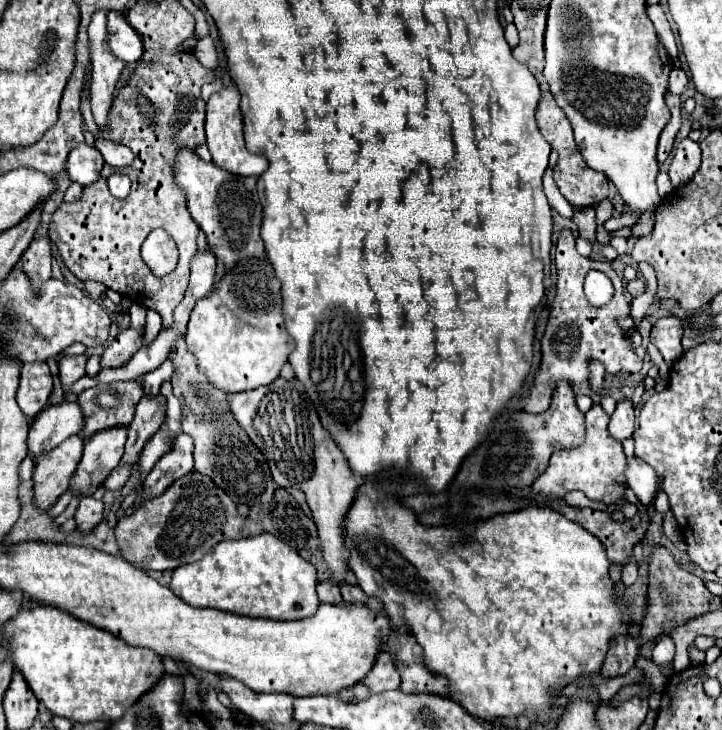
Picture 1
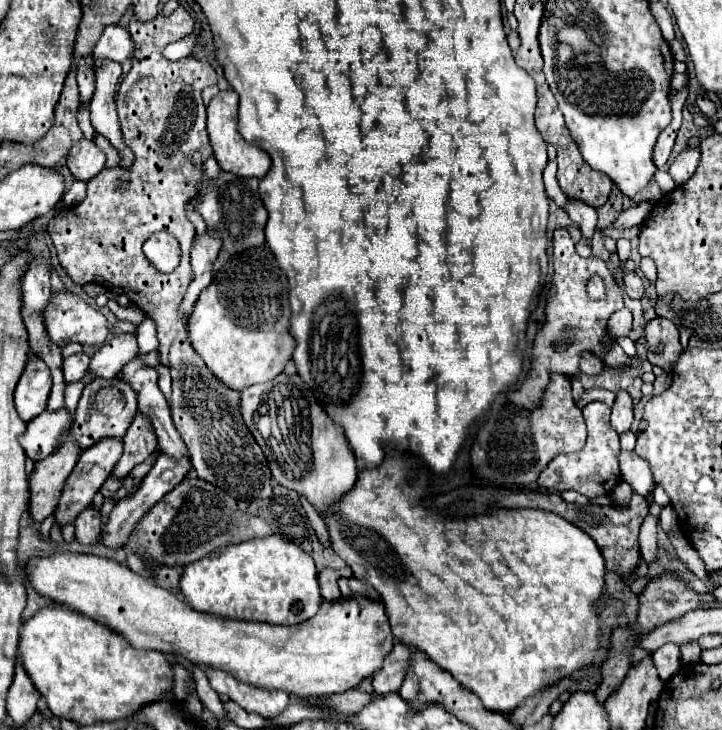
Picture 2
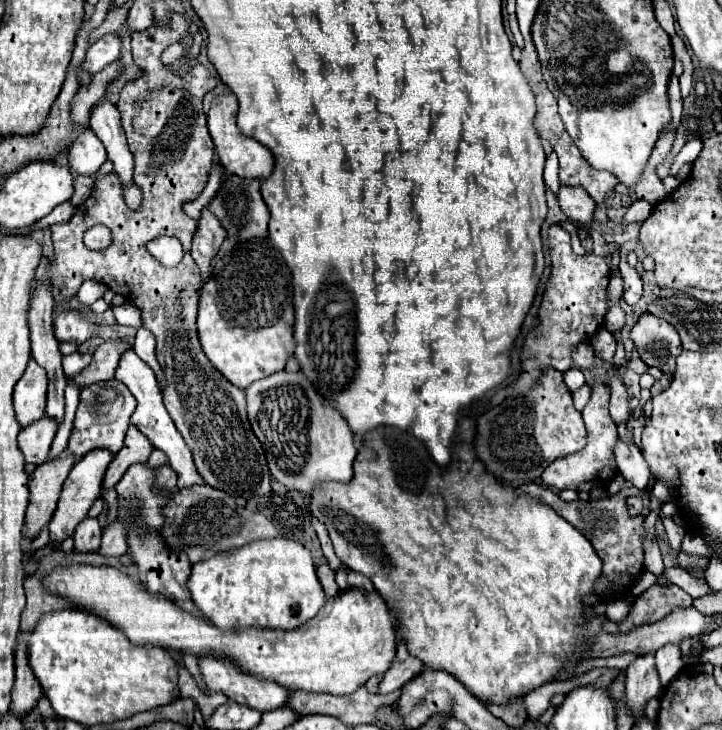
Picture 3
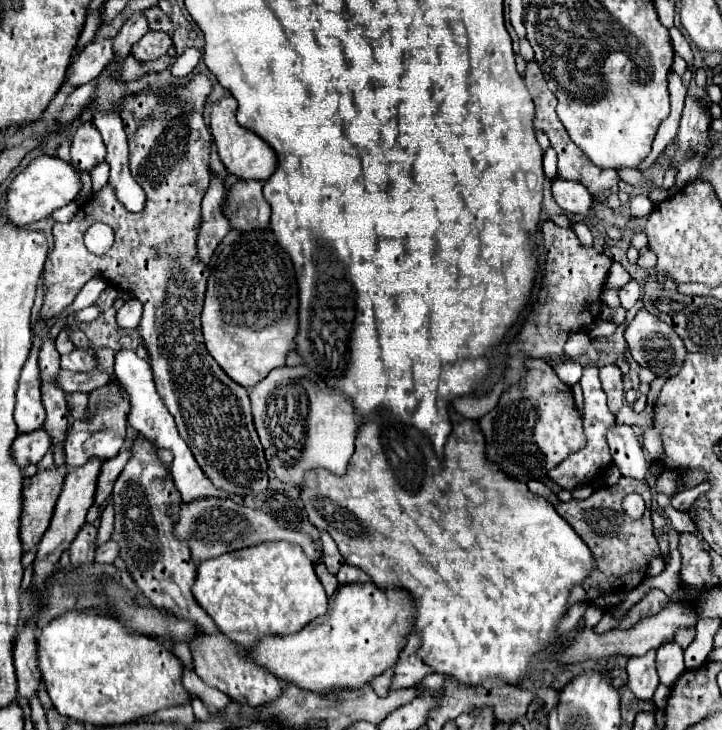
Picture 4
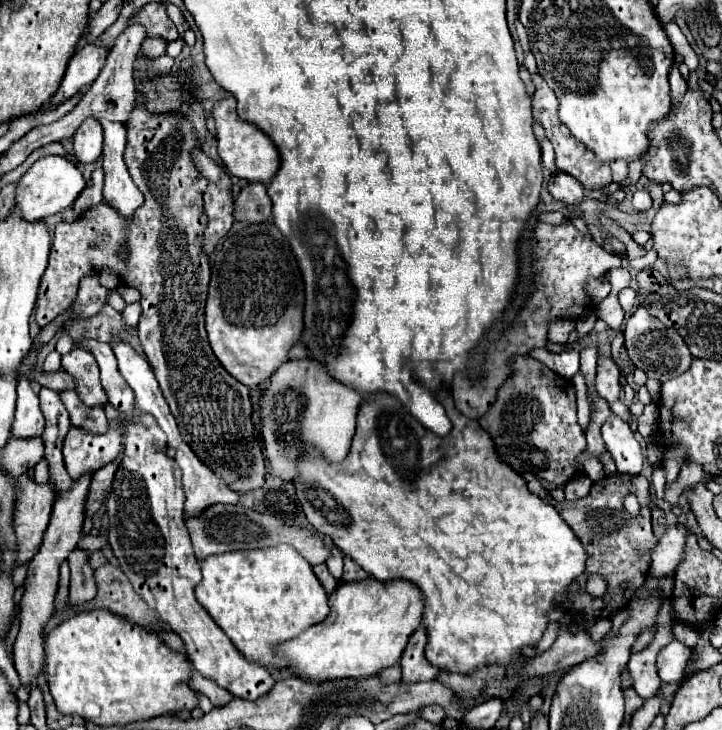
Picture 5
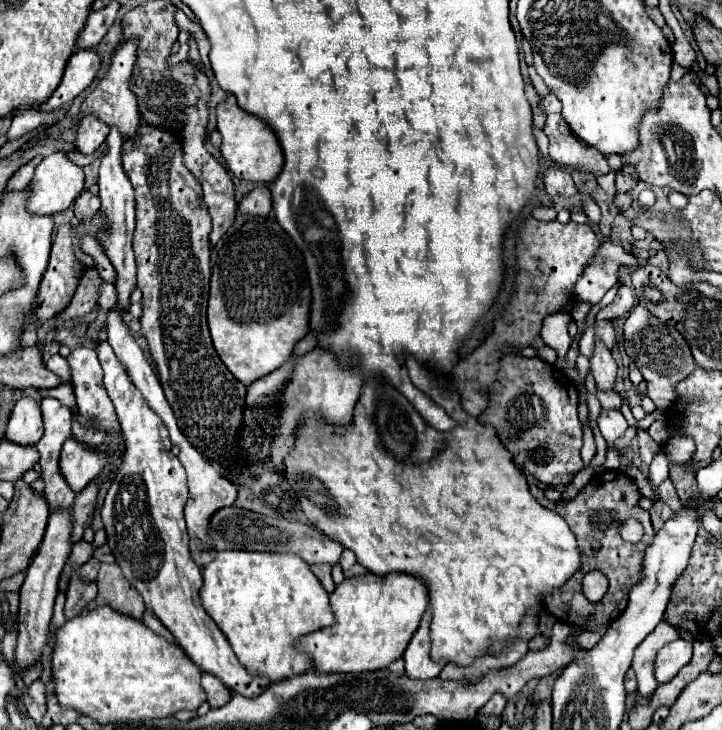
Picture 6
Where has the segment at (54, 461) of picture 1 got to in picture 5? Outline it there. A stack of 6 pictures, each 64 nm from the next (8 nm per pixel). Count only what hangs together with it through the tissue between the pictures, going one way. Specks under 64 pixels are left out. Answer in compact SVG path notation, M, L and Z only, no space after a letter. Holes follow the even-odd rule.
M28 474L18 478L16 486L16 510L14 510L14 530L16 530L16 564L34 558L42 544L42 536L48 528L52 506L56 500L56 486L52 482L38 484Z

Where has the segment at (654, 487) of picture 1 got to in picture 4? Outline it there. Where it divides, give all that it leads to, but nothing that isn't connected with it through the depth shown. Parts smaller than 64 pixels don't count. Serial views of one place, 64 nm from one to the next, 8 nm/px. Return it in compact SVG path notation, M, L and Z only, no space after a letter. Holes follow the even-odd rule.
M614 426L608 432L608 446L614 458L614 464L622 472L622 476L644 480L648 472L648 462L644 458L642 446L636 440L630 426Z

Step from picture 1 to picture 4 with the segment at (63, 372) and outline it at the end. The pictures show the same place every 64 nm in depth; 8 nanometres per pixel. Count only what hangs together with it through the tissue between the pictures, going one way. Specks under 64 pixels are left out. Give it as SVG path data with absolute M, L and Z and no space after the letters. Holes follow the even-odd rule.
M72 350L70 354L62 356L62 368L72 370L72 372L86 372L96 366L96 358L88 354L86 350Z

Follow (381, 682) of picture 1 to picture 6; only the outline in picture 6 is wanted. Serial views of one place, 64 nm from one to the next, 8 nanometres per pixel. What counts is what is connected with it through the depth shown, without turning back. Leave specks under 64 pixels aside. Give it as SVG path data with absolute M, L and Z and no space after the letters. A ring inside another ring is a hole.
M430 612L422 616L420 628L414 632L406 652L404 652L404 664L406 664L406 676L414 680L428 680L436 678L444 664L436 664L430 660Z

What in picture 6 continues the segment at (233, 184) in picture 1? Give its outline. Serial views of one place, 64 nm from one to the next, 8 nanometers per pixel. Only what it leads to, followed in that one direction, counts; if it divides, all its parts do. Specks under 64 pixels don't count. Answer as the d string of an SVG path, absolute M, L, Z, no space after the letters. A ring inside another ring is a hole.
M264 186L254 188L252 192L248 192L242 202L238 204L238 212L240 214L254 214L254 216L268 216L272 212L272 196L270 190Z

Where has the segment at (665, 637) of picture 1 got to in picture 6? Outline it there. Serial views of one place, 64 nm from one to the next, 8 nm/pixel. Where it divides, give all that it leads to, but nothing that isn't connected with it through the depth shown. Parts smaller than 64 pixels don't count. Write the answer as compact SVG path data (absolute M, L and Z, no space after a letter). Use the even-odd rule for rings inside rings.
M682 638L666 644L658 656L656 656L656 680L670 682L682 666L686 666L692 658L692 642L686 642Z

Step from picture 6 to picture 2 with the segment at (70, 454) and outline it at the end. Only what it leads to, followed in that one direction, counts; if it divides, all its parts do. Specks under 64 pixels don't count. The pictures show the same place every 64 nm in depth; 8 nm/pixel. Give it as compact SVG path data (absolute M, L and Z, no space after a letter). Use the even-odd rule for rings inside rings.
M112 378L112 380L94 380L90 382L84 390L82 390L82 396L80 396L80 402L78 402L78 408L76 408L76 418L74 418L74 426L72 426L72 438L80 444L80 448L88 448L92 446L94 442L98 442L100 438L104 436L114 436L114 438L122 438L130 426L130 422L134 420L134 414L138 410L138 394L134 394L134 390L130 388L130 384L126 384L124 380L120 378ZM104 386L112 386L116 390L120 390L122 394L122 408L120 410L98 410L98 390L104 388Z

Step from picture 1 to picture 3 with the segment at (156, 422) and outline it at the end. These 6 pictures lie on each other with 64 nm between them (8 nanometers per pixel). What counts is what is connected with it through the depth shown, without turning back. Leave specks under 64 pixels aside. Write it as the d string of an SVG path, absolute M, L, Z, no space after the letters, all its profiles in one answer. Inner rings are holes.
M132 424L132 426L128 428L128 434L126 434L126 440L124 440L122 450L116 454L116 458L112 460L110 470L108 470L106 476L104 476L104 488L116 486L116 484L120 482L120 478L124 476L124 472L126 472L132 464L146 462L152 450L154 450L154 446L148 442L148 438Z

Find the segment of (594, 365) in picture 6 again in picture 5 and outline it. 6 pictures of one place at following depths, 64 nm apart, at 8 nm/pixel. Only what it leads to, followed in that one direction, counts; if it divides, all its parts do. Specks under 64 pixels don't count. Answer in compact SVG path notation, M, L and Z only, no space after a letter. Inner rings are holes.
M598 358L598 372L596 372L596 390L602 398L610 404L620 400L622 386L620 386L620 370L616 368L612 358Z

